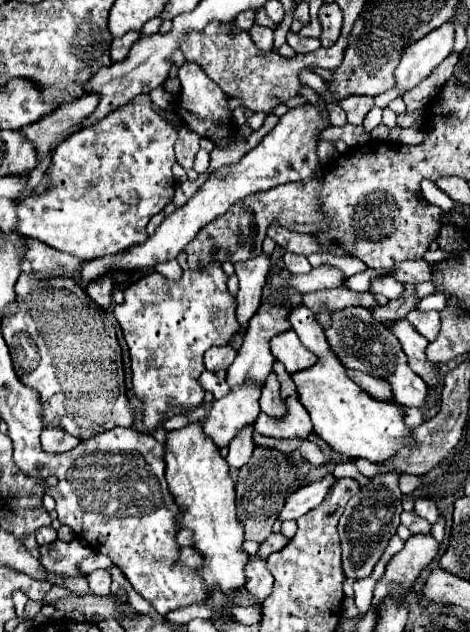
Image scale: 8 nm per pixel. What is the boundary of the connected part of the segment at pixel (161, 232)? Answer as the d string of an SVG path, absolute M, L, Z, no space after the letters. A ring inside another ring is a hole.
M318 98L316 104L306 102L302 106L288 110L280 118L276 128L252 152L248 152L240 162L224 166L218 172L214 172L204 182L204 186L198 190L198 194L194 198L190 198L186 206L176 208L158 226L156 234L150 236L144 244L138 244L138 246L130 248L128 252L122 252L118 256L104 256L102 260L84 262L82 276L76 278L78 284L86 286L90 280L94 280L100 274L106 274L108 270L114 270L114 268L116 270L132 270L132 268L140 270L140 268L154 268L160 262L174 260L182 252L182 248L190 240L194 240L194 236L200 232L202 226L212 222L216 216L224 214L236 200L250 196L250 194L256 194L256 192L262 192L262 190L270 190L278 184L310 178L313 171L320 166L316 146L318 146L318 138L320 138L322 130L328 128L328 126L330 126L330 120L328 120L328 110L326 110L324 98Z

